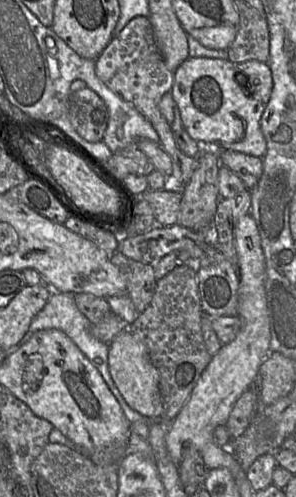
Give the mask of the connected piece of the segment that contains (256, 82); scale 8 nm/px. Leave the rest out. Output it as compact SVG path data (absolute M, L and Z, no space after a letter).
M248 60L235 65L238 73L236 75L237 82L244 84L253 98L262 103L268 103L273 88L272 74L268 63Z

